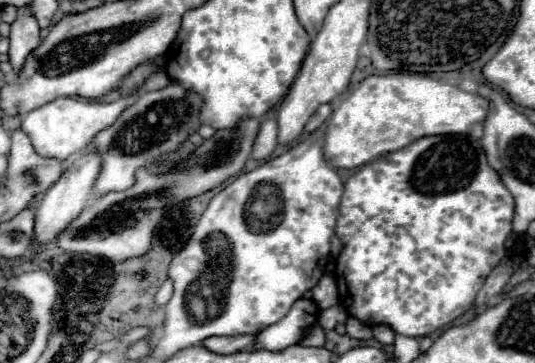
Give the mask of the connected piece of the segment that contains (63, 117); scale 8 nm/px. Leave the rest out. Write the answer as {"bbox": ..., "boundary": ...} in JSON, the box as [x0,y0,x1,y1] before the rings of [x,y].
{"bbox":[23,72,171,160],"boundary":[[[155,72],[151,74],[151,78],[145,80],[145,84],[135,90],[129,96],[121,96],[117,102],[113,104],[101,104],[101,102],[91,102],[91,100],[79,100],[79,98],[57,98],[41,108],[31,110],[25,118],[23,118],[23,130],[27,130],[31,144],[35,146],[37,154],[43,154],[47,158],[57,158],[57,160],[67,160],[73,158],[75,154],[81,154],[83,148],[87,148],[91,144],[91,140],[105,128],[109,128],[115,118],[127,108],[131,106],[139,94],[143,92],[153,92],[153,90],[161,90],[169,84],[171,80],[167,78],[165,72]]]}

